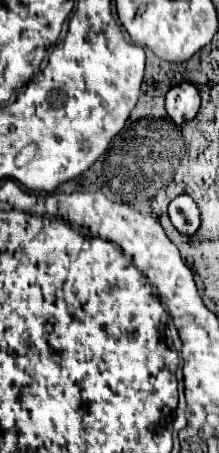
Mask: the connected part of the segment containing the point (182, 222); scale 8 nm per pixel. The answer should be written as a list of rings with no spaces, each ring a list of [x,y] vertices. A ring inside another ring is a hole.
[[[187,194],[177,196],[169,204],[169,218],[171,218],[173,226],[185,236],[193,236],[199,230],[199,224],[201,224],[199,208],[193,202],[193,198],[187,196]]]

